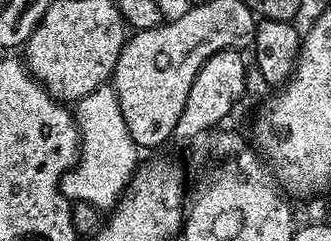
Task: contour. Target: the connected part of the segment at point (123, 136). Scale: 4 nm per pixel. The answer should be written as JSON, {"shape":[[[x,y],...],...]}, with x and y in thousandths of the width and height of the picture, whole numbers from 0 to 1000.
{"shape":[[[338,349],[302,353],[275,394],[251,394],[230,423],[233,539],[245,564],[245,647],[230,685],[208,701],[184,747],[184,805],[211,842],[248,834],[281,867],[338,876],[378,813],[378,780],[414,714],[420,614],[384,535],[360,411]]]}

